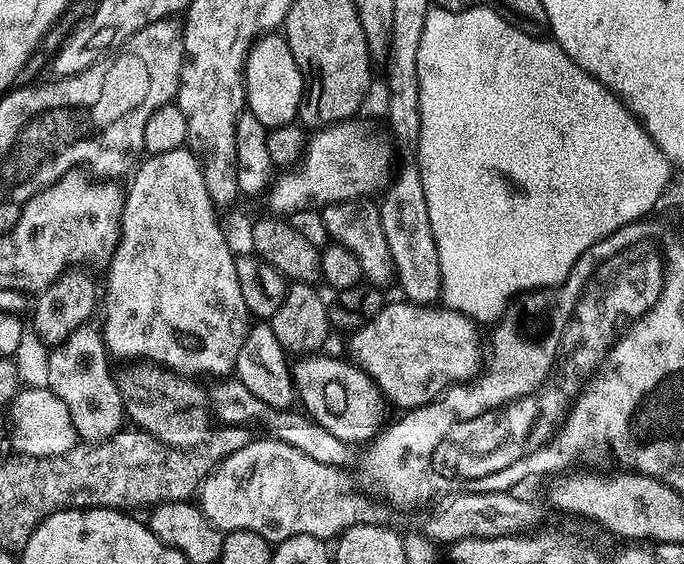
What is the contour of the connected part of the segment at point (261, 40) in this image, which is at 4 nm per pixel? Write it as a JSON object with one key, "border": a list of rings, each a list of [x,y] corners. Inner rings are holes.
{"border":[[[264,34],[253,41],[244,63],[244,99],[247,111],[252,112],[264,128],[293,123],[299,117],[305,91],[304,76],[283,35]]]}

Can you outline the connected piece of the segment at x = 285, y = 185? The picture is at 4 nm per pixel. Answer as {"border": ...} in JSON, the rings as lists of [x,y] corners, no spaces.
{"border":[[[356,122],[329,124],[313,136],[298,163],[281,171],[267,189],[269,213],[291,218],[302,210],[323,210],[327,204],[364,198],[364,190],[368,198],[374,194],[374,186],[382,182],[382,176],[390,176],[387,150],[371,140]]]}

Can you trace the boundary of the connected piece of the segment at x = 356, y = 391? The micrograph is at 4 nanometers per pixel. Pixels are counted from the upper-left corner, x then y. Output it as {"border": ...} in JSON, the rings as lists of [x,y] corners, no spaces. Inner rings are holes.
{"border":[[[324,355],[301,356],[291,365],[292,384],[296,387],[299,403],[304,403],[303,411],[324,426],[330,434],[334,434],[335,438],[344,440],[349,446],[356,446],[359,440],[371,441],[384,424],[382,422],[386,401],[380,395],[380,388],[364,371],[357,368],[355,363],[349,362],[347,359],[345,359],[346,361],[335,360],[332,356]]]}

